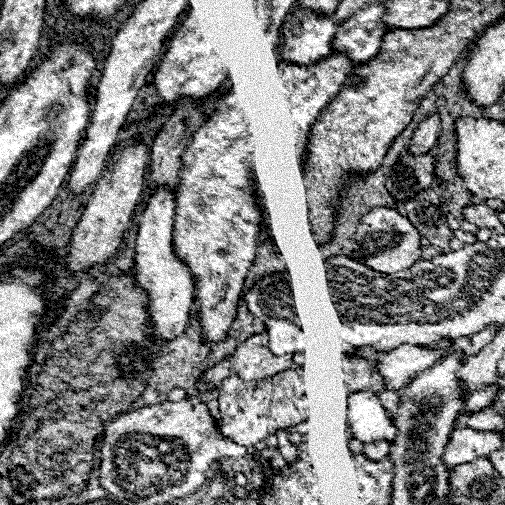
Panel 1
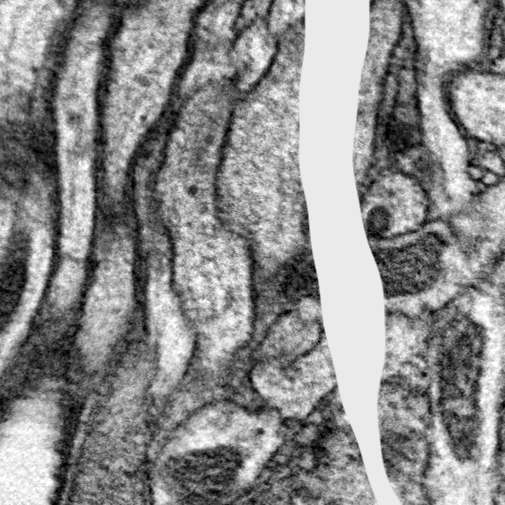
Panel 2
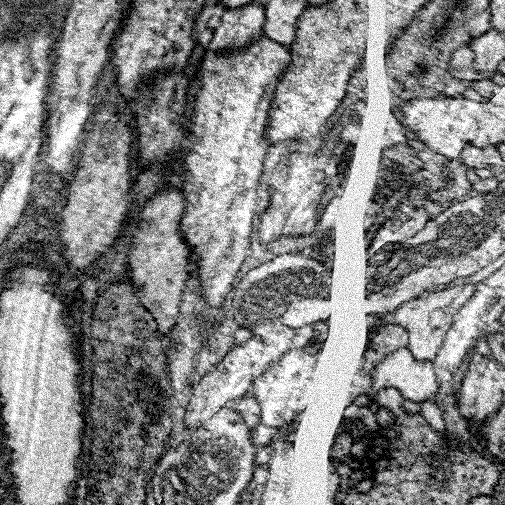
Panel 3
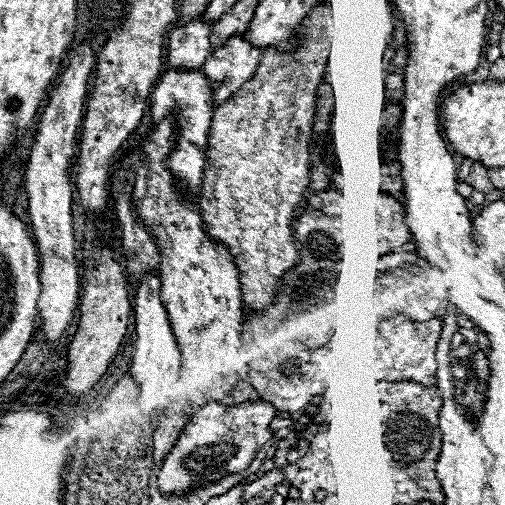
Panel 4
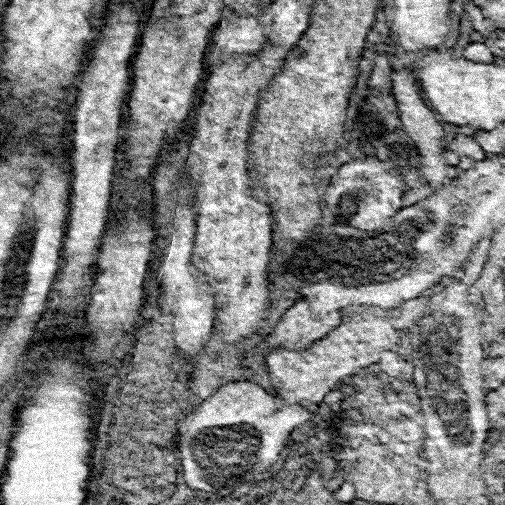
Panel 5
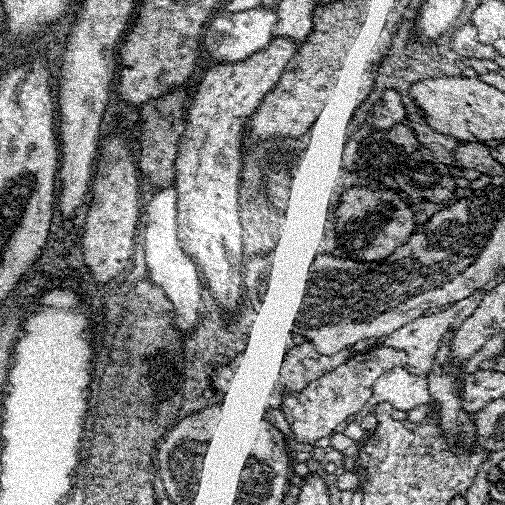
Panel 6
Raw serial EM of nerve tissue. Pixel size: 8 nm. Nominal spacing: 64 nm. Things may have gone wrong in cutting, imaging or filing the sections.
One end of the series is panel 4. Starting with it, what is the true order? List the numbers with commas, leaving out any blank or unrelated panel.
4, 2, 5, 1, 6, 3

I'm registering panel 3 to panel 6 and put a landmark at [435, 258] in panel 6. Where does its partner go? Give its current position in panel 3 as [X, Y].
[443, 242]

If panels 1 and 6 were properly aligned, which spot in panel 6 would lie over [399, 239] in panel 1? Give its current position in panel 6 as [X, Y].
[386, 211]

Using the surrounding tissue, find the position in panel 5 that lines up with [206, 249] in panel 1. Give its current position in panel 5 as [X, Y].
[226, 242]

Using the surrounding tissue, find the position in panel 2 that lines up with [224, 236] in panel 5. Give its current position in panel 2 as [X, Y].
[202, 254]

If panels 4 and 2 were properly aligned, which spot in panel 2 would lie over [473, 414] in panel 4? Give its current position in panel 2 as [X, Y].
[459, 421]

